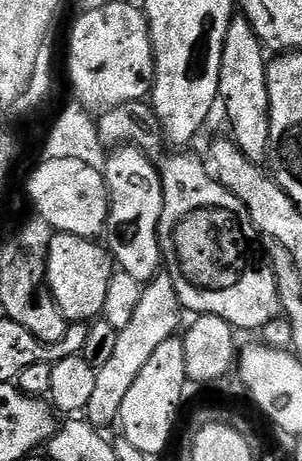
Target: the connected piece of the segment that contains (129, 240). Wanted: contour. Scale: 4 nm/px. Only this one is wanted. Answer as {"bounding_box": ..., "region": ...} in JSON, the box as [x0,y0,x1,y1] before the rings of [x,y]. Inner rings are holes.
{"bounding_box":[103,145,165,285],"region":[[[121,145],[108,154],[103,174],[109,190],[109,216],[105,222],[103,243],[114,264],[144,285],[163,267],[161,238],[157,235],[165,208],[161,173],[158,164],[152,163],[149,160],[152,158],[140,147]]]}

